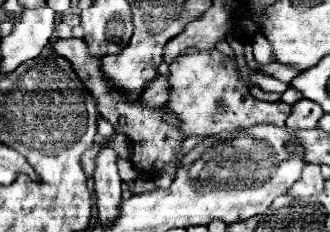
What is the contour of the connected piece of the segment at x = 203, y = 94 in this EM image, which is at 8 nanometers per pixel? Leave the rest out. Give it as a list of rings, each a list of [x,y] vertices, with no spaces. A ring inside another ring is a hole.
[[[217,47],[209,51],[185,49],[171,65],[169,65],[169,85],[171,95],[167,107],[183,121],[183,133],[189,135],[219,135],[223,131],[239,131],[259,123],[285,125],[289,117],[290,105],[278,101],[269,103],[253,97],[249,87],[241,81],[235,71],[235,61],[223,55]]]

